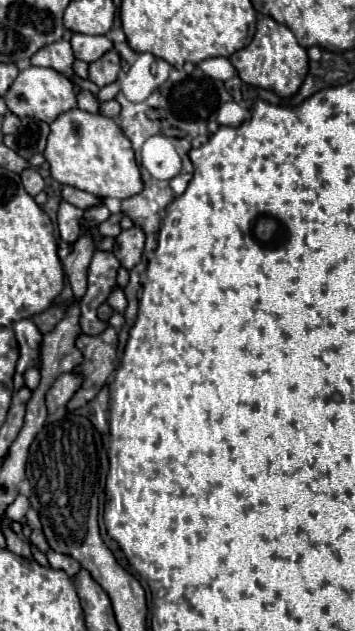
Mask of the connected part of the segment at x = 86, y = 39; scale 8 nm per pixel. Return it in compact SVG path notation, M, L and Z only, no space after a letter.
M74 34L72 40L72 50L74 50L74 56L78 60L84 60L84 62L96 62L100 60L108 50L114 48L112 40L108 36L86 36L86 34Z

